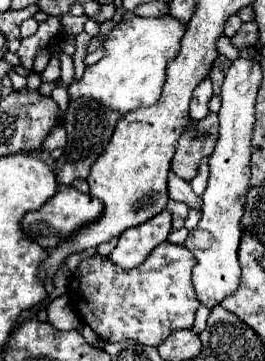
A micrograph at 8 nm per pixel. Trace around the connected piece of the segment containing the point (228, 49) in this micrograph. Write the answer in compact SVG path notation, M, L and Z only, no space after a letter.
M224 34L218 38L216 42L216 47L218 52L222 54L222 56L226 56L230 62L234 62L236 60L236 56L240 54L240 50L230 42L230 39L226 37Z

